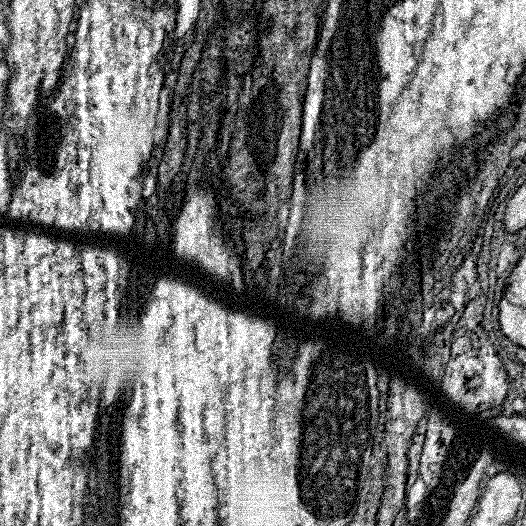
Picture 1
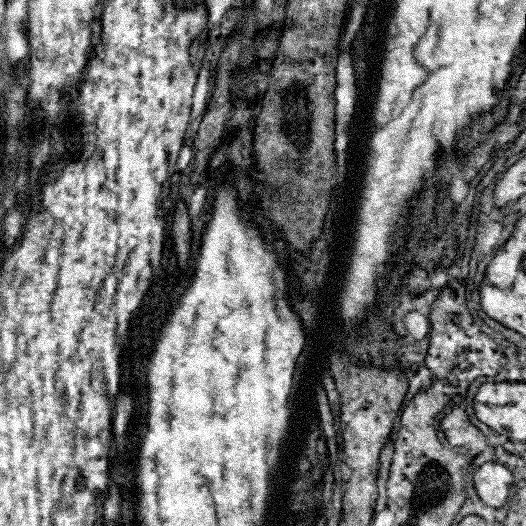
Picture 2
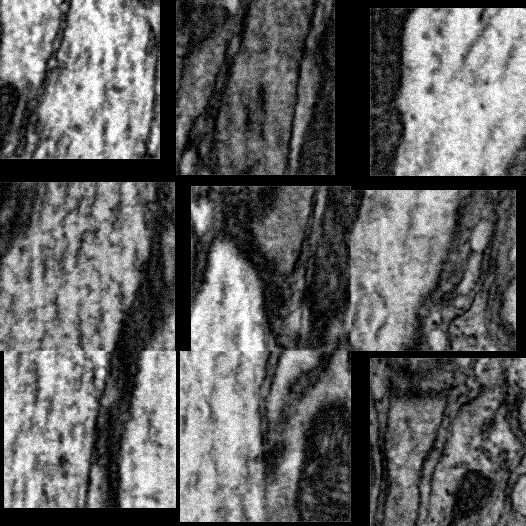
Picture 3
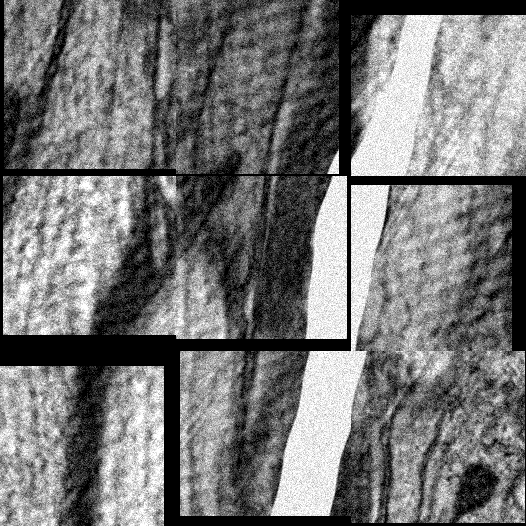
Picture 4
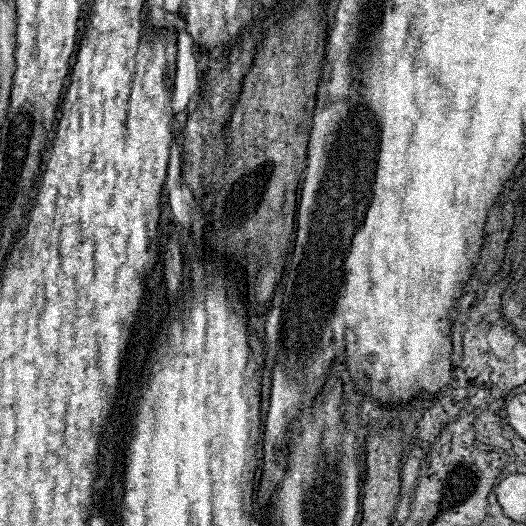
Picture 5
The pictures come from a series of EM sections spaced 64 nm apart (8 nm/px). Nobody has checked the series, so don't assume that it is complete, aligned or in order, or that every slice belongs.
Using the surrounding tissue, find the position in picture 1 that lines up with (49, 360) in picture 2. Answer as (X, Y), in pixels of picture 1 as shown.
(51, 333)

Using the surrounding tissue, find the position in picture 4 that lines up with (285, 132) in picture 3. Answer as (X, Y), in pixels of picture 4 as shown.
(266, 126)

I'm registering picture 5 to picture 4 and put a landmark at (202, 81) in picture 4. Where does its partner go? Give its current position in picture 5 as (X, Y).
(235, 88)

